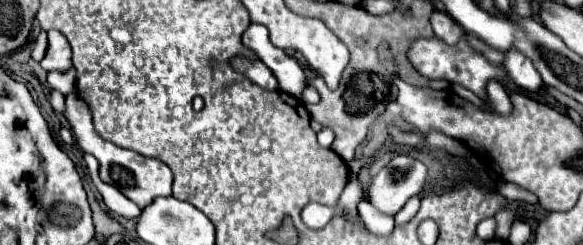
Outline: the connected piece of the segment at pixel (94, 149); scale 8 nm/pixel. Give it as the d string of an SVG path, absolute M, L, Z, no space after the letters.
M69 94L65 98L65 102L67 102L65 118L71 122L73 136L75 136L77 144L81 146L83 152L89 152L99 160L99 172L101 172L103 182L119 188L125 196L129 196L135 204L139 204L139 208L145 208L157 196L171 196L173 172L169 170L167 164L163 164L157 158L147 158L143 154L119 148L119 146L103 140L101 136L97 136L97 132L95 132L95 128L91 124L91 112L89 112L87 104L81 104L79 96L75 96L75 94Z

